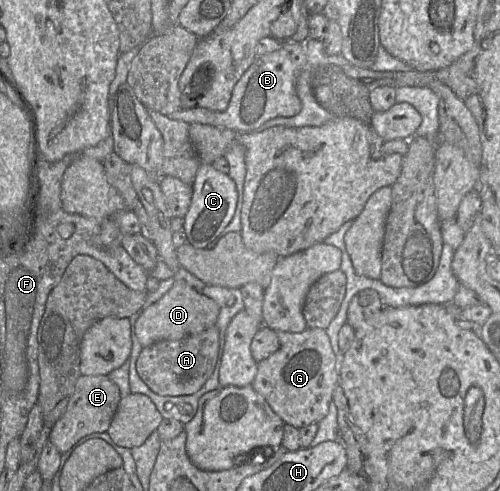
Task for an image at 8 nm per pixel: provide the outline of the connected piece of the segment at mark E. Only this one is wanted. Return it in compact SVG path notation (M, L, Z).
M81 376L75 385L64 415L51 427L49 441L61 454L64 454L83 437L107 432L120 400L120 390L108 376Z

